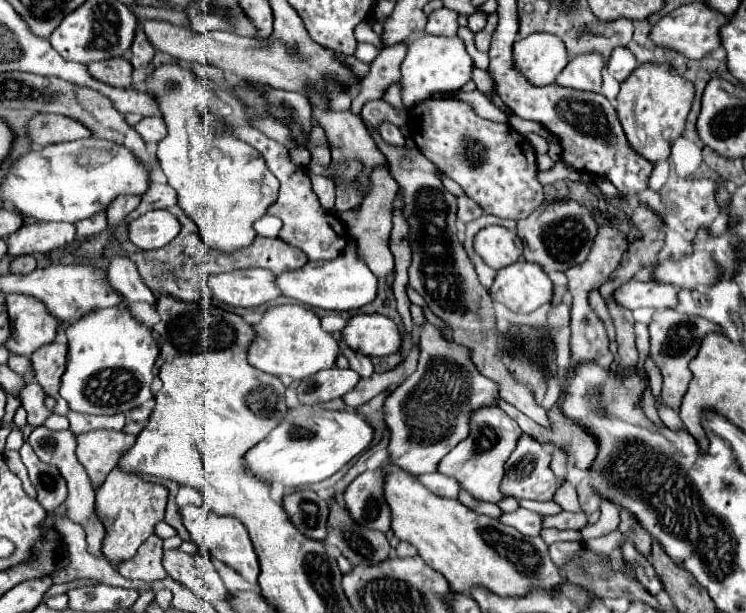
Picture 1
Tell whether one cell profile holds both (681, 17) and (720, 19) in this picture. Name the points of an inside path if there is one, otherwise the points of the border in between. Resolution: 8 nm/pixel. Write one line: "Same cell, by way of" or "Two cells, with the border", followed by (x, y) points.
Same cell, by way of (680, 25), (706, 32)

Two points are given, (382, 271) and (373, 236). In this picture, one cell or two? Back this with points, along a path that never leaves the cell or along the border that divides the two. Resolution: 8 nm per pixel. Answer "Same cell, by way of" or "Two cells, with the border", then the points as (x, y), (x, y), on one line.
Same cell, by way of (379, 254)

